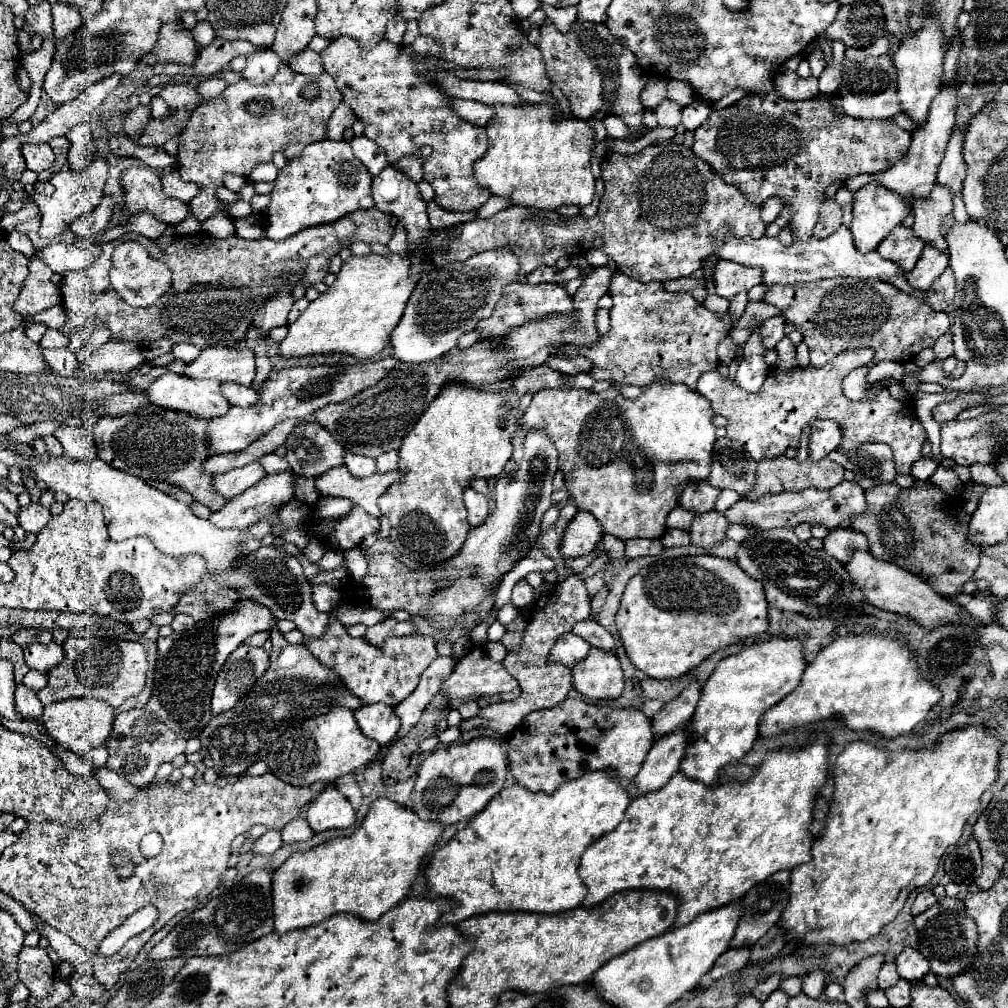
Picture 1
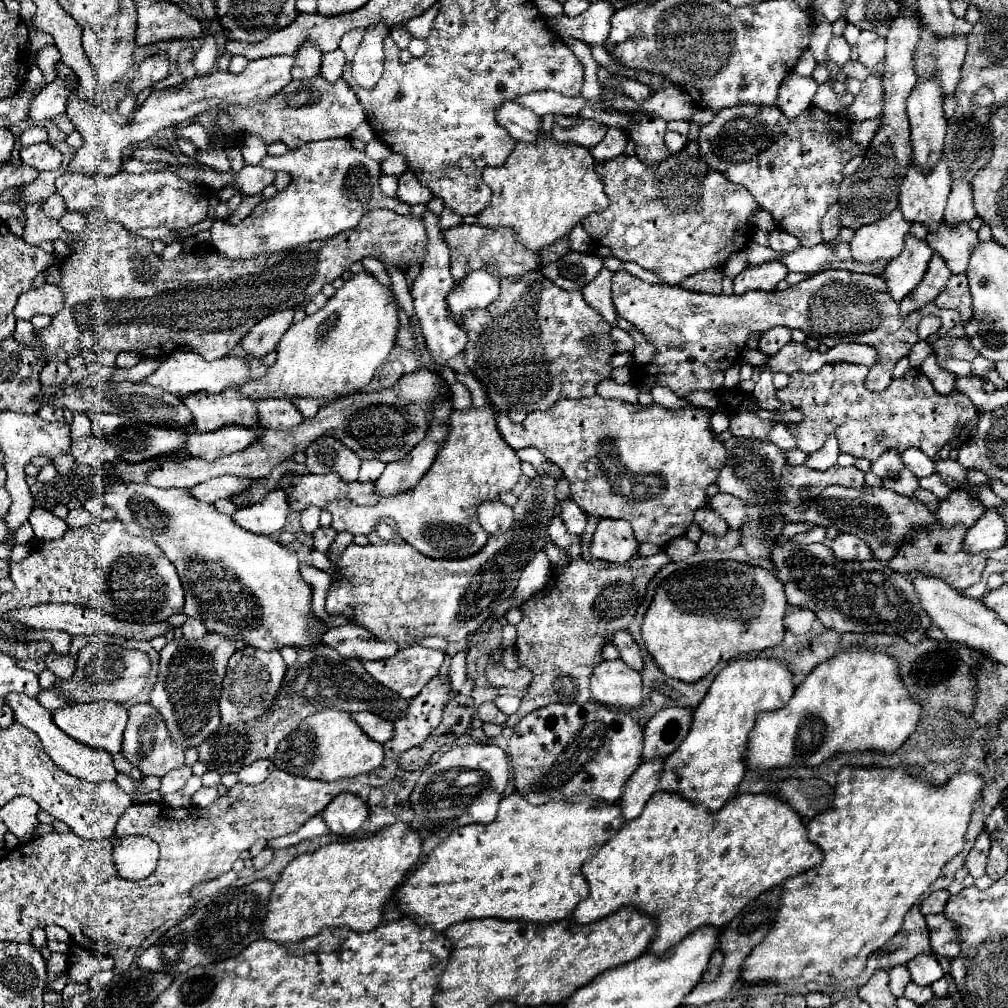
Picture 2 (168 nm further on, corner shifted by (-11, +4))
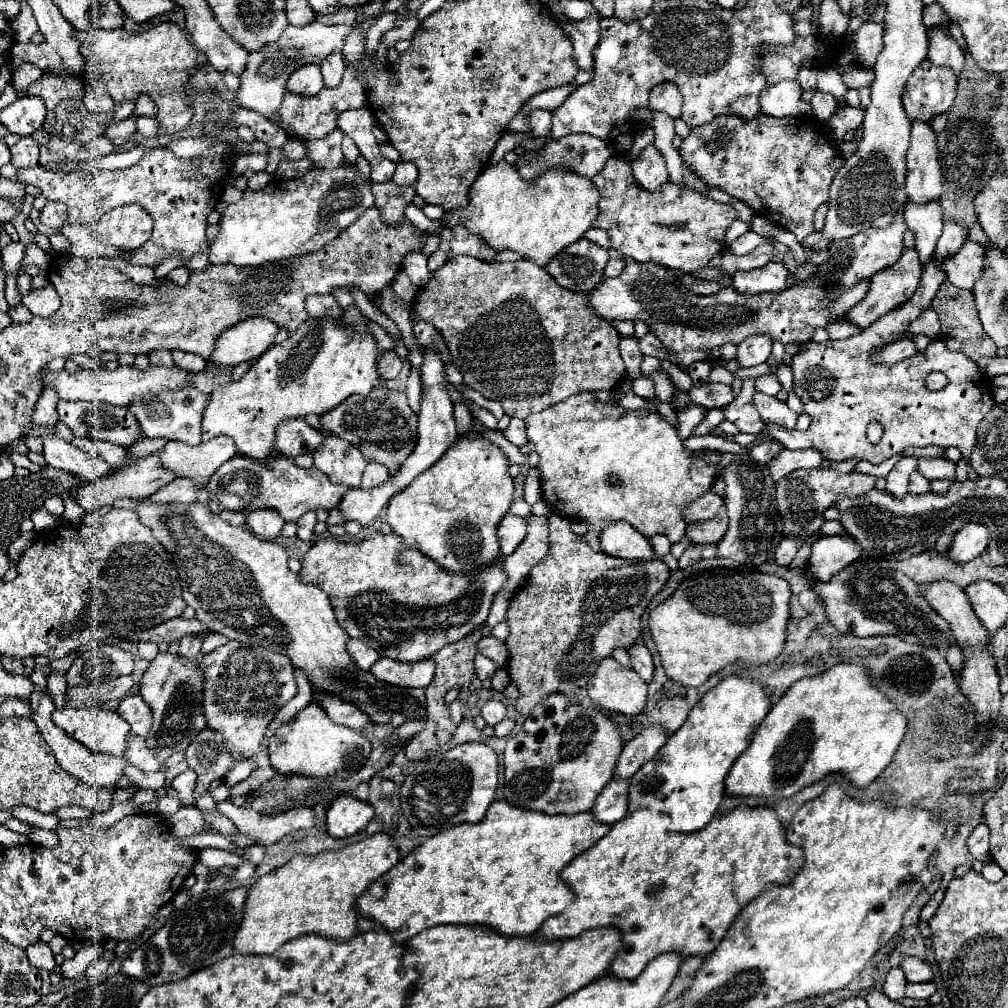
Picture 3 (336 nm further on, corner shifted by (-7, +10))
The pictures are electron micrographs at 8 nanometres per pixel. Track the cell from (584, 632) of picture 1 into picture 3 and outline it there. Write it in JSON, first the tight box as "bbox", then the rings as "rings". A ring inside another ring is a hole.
{"bbox":[627,642,653,682],"rings":[[[635,642],[635,646],[631,646],[631,650],[627,650],[631,656],[631,666],[633,670],[645,680],[651,682],[653,676],[653,658],[651,652],[645,648],[643,642]]]}

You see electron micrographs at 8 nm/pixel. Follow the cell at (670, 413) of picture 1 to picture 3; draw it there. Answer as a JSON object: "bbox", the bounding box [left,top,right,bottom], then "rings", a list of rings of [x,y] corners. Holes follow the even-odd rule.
{"bbox":[525,392,723,542],"rings":[[[579,392],[565,402],[527,416],[525,432],[541,458],[537,470],[541,474],[543,498],[551,512],[589,524],[627,520],[645,538],[665,534],[671,542],[679,542],[685,536],[687,524],[682,511],[711,488],[723,458],[721,452],[703,452],[701,456],[695,456],[695,452],[685,448],[685,440],[679,438],[677,428],[659,412],[629,412],[617,404],[597,400],[593,392]]]}

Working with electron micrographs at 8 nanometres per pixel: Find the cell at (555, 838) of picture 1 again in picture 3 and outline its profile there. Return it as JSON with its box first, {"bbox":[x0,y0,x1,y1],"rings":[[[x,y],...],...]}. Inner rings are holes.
{"bbox":[359,800,611,942],"rings":[[[497,800],[489,806],[485,818],[477,824],[463,822],[447,832],[439,832],[425,838],[411,854],[401,858],[387,874],[383,874],[375,884],[363,892],[359,898],[359,912],[383,924],[385,930],[393,932],[397,942],[407,942],[415,934],[437,926],[437,924],[487,924],[501,934],[533,934],[541,924],[563,912],[575,898],[571,886],[561,882],[561,870],[581,852],[589,850],[597,840],[601,840],[611,826],[595,822],[589,812],[579,814],[543,814],[533,810],[517,808],[505,800]]]}

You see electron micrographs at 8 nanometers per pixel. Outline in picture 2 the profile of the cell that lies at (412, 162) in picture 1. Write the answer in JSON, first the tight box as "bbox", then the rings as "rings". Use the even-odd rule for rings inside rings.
{"bbox":[397,172,431,206],"rings":[[[407,172],[407,174],[403,174],[403,176],[399,178],[397,200],[413,206],[413,204],[429,202],[429,200],[431,200],[431,192],[427,192],[427,188],[423,188],[423,186],[419,184],[419,180],[415,180],[413,172]]]}

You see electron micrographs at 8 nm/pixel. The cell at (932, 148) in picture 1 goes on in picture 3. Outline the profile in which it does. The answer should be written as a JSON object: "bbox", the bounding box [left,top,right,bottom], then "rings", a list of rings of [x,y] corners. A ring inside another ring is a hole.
{"bbox":[905,202,943,264],"rings":[[[913,202],[905,204],[905,222],[909,230],[915,234],[915,250],[919,252],[919,260],[925,264],[935,250],[935,242],[943,230],[943,214],[941,202],[927,202],[925,206],[915,206]]]}

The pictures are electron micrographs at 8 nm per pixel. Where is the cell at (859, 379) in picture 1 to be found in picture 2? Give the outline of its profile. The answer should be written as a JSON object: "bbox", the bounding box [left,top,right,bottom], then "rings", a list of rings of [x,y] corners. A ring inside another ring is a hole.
{"bbox":[611,268,959,398],"rings":[[[831,268],[783,292],[747,292],[743,296],[711,296],[681,286],[647,284],[619,270],[611,280],[611,294],[615,294],[613,302],[617,314],[633,322],[657,350],[655,360],[647,364],[647,368],[639,368],[639,382],[651,388],[667,386],[681,398],[695,390],[720,390],[724,384],[721,372],[739,358],[747,340],[775,326],[799,328],[829,348],[843,340],[879,348],[879,364],[869,370],[867,388],[885,390],[893,380],[891,368],[907,356],[919,340],[917,324],[923,316],[933,314],[941,320],[939,334],[949,332],[959,322],[959,312],[941,310],[935,304],[927,304],[927,308],[913,312],[907,320],[899,320],[899,304],[887,296],[887,286],[881,276]]]}

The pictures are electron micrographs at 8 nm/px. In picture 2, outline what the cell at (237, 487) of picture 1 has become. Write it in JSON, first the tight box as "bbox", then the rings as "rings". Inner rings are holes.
{"bbox":[187,476,253,504],"rings":[[[215,476],[215,478],[209,478],[205,482],[201,482],[199,486],[193,486],[189,488],[187,492],[197,498],[197,500],[203,500],[203,502],[209,502],[213,504],[215,500],[219,498],[231,498],[235,492],[239,490],[245,490],[253,484],[253,480],[247,480],[247,478],[237,478],[237,476]]]}

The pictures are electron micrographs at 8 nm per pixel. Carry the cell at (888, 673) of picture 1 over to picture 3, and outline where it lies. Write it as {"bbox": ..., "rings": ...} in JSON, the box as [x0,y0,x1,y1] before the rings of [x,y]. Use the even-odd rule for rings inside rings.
{"bbox":[725,664,907,800],"rings":[[[835,664],[823,674],[795,682],[781,696],[781,700],[755,730],[751,746],[747,746],[747,750],[735,760],[735,766],[731,768],[731,774],[725,782],[725,794],[781,800],[821,780],[829,772],[843,772],[853,784],[869,786],[893,760],[905,730],[907,718],[899,714],[899,708],[881,690],[875,690],[871,684],[871,674],[863,672],[863,668],[855,664]]]}

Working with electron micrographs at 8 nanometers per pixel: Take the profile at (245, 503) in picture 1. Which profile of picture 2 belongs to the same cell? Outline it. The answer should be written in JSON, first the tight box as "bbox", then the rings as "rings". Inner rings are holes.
{"bbox":[233,490,287,536],"rings":[[[271,490],[261,502],[247,508],[239,508],[233,514],[233,520],[243,530],[271,536],[285,526],[287,514],[287,496],[283,496],[283,492],[279,490]]]}

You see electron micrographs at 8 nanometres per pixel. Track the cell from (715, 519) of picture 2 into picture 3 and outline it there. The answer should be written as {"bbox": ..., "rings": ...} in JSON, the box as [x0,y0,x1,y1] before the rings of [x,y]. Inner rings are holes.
{"bbox":[687,505,727,544],"rings":[[[723,505],[713,520],[689,524],[687,526],[687,538],[693,544],[711,544],[711,542],[717,544],[723,538],[723,534],[727,532],[727,522],[722,520],[726,518],[727,510],[725,505]]]}

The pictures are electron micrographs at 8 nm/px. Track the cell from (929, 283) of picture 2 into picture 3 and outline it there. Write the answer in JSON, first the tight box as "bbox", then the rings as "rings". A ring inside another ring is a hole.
{"bbox":[769,258,993,462],"rings":[[[931,258],[931,262],[925,266],[919,288],[905,302],[905,306],[887,312],[873,326],[853,338],[839,342],[829,340],[827,344],[809,342],[801,354],[795,354],[791,362],[793,392],[803,400],[805,412],[813,420],[805,432],[769,424],[769,436],[791,450],[813,446],[829,460],[857,456],[869,462],[883,462],[907,446],[921,448],[931,444],[945,448],[955,446],[961,450],[963,458],[969,460],[975,446],[977,424],[993,406],[987,376],[979,372],[973,360],[969,360],[963,352],[947,350],[942,340],[933,339],[923,354],[915,354],[893,368],[873,366],[869,362],[869,352],[873,346],[891,342],[895,334],[905,334],[919,312],[931,306],[931,300],[935,298],[935,292],[943,280],[945,270]],[[935,370],[947,376],[947,386],[939,392],[929,392],[925,378]],[[871,420],[879,420],[885,428],[879,444],[869,444],[865,438],[865,428]]]}

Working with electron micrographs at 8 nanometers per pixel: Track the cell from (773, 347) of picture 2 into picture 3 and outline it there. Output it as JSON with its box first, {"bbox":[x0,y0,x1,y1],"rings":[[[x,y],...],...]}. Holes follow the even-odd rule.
{"bbox":[737,334,773,368],"rings":[[[755,334],[755,338],[745,338],[737,350],[737,362],[745,368],[763,364],[771,356],[771,348],[773,342],[771,338],[767,338],[767,334]]]}

